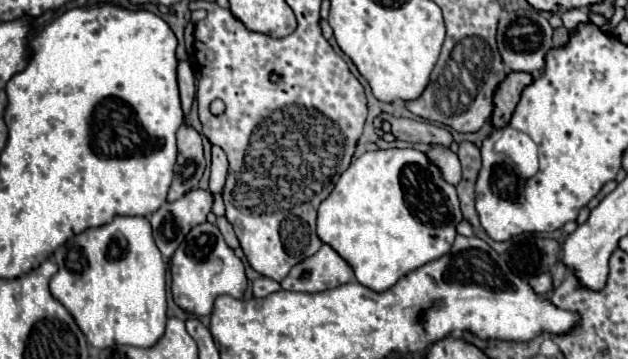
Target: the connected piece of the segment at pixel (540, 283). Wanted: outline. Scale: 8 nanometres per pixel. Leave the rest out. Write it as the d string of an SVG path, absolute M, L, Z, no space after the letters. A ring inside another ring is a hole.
M543 273L543 275L537 275L531 279L531 287L537 291L537 293L549 293L553 289L553 279L551 279L551 273Z

